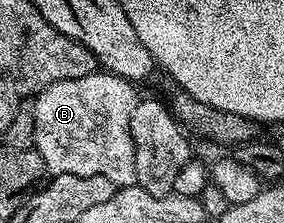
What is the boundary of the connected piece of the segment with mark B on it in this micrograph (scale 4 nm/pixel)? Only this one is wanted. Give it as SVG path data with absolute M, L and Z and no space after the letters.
M96 70L89 73L88 76L81 78L69 78L68 80L59 80L56 84L50 84L48 88L43 89L34 97L35 109L33 115L35 117L35 146L41 158L43 159L43 167L48 173L60 176L61 174L81 174L82 176L104 176L109 178L109 182L113 182L116 186L131 186L135 184L135 163L133 162L133 138L131 137L131 119L133 118L133 110L137 106L137 102L141 99L140 93L135 93L136 85L132 81L115 76L106 70Z

